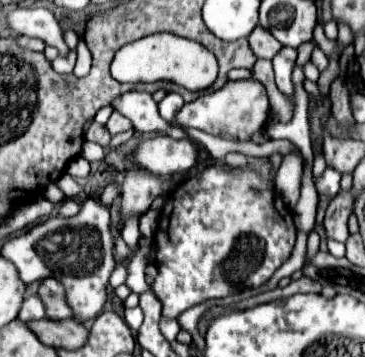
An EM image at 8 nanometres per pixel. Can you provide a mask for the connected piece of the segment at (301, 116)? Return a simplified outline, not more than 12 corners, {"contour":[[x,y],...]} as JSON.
{"contour":[[296,66],[294,118],[272,124],[270,138],[294,142],[306,160],[312,160],[308,126],[310,94],[304,90],[304,68]]}

